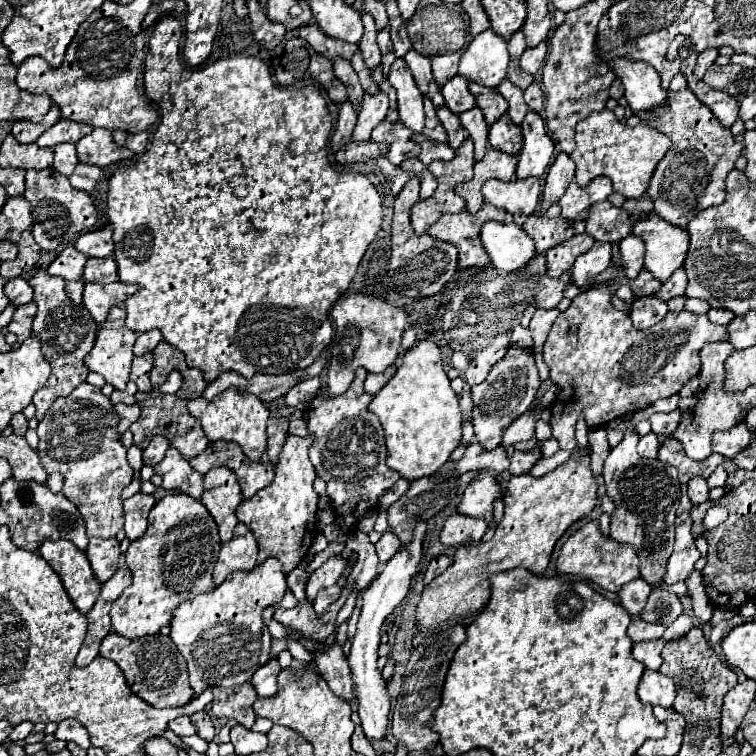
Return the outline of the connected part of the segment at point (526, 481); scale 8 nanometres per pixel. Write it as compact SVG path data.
M590 449L572 457L554 471L532 477L518 475L508 481L504 493L504 517L496 533L486 543L462 545L454 553L454 563L424 587L416 607L416 627L430 629L442 621L466 619L480 611L490 599L488 577L514 567L524 567L536 575L544 573L550 563L552 549L562 533L580 517L588 515L596 505L596 481L590 471Z

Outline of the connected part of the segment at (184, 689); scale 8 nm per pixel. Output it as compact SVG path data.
M112 631L104 637L100 645L100 655L114 661L122 669L130 689L152 707L160 707L160 709L180 707L186 705L192 697L192 687L188 683L188 673L186 673L186 661L178 653L176 645L168 635L158 633L140 639L128 639Z

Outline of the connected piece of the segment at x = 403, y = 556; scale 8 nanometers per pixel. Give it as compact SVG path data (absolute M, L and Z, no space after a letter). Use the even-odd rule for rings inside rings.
M418 521L414 531L412 531L412 541L402 545L398 553L386 563L384 571L364 589L362 593L362 615L358 621L358 631L352 639L348 663L350 671L354 677L354 695L356 695L356 705L358 705L358 715L362 721L362 729L368 739L382 739L386 735L386 725L388 725L388 711L390 711L390 695L386 693L386 683L376 667L378 661L378 645L380 645L380 625L384 619L394 611L394 607L406 597L412 577L418 571L418 563L422 559L422 541L426 533L426 521Z

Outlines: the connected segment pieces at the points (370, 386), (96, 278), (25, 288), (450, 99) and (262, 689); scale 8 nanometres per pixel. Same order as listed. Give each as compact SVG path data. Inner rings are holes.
M390 365L384 373L368 373L366 381L364 381L364 391L370 395L376 395L396 373L396 365Z
M90 257L84 267L84 281L92 283L114 283L118 281L118 267L114 257Z
M14 277L14 281L6 281L6 287L4 287L4 293L6 297L14 303L14 305L24 305L24 303L30 303L32 301L32 287L28 285L28 281L24 277Z
M454 75L452 79L446 81L446 85L442 85L442 95L444 95L444 103L452 113L462 113L474 107L474 95L468 91L468 81L464 77Z
M270 659L266 665L262 665L254 675L252 675L252 685L256 687L260 697L272 697L276 695L276 675L280 673L280 665L276 659Z

